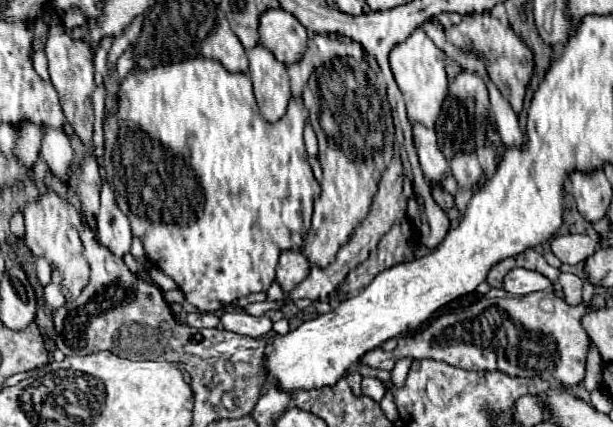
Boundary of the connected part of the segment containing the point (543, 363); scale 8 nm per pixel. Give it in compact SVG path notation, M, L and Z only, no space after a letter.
M586 280L583 284L583 299L578 307L566 305L552 293L536 291L524 297L506 299L480 299L476 305L440 315L432 325L424 327L416 335L400 337L394 351L386 353L374 349L360 361L392 371L394 363L402 357L412 359L436 359L462 369L478 371L502 371L510 377L542 377L546 381L558 381L564 387L578 385L584 379L584 357L590 345L588 333L580 325L580 317L591 303L595 287Z

